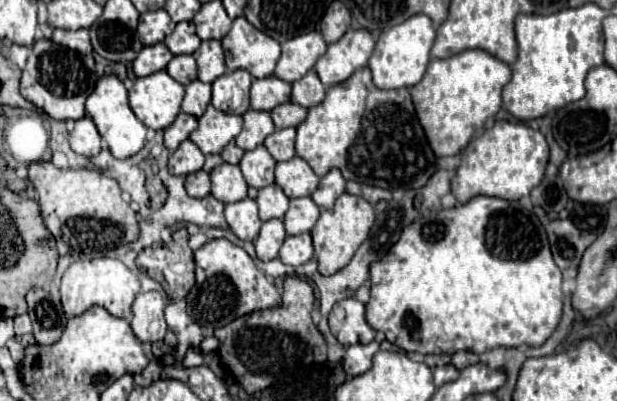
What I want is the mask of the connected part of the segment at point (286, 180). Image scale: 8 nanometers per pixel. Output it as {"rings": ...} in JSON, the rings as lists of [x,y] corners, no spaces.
{"rings":[[[292,157],[290,161],[276,165],[276,183],[290,199],[310,197],[316,191],[320,177],[302,157]]]}

